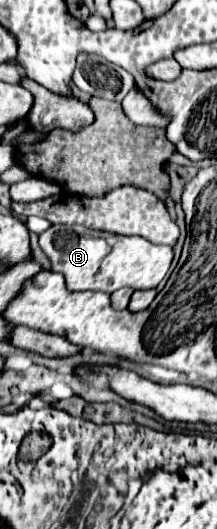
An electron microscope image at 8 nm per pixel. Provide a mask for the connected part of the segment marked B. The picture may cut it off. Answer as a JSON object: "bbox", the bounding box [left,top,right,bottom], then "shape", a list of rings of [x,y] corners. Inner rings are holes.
{"bbox":[39,224,173,294],"shape":[[[51,224],[39,234],[39,246],[47,254],[51,270],[65,276],[65,284],[71,292],[99,290],[111,294],[123,286],[131,286],[133,290],[157,288],[173,260],[171,246],[157,246],[141,236],[119,236],[85,226]]]}

